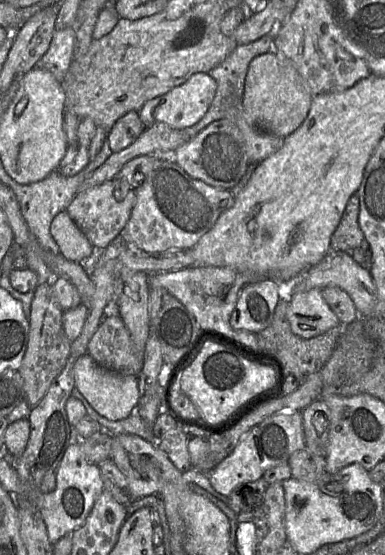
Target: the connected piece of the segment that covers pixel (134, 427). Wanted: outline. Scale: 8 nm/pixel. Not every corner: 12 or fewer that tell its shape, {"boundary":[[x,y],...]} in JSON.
{"boundary":[[76,387],[79,399],[87,414],[111,435],[132,434],[158,443],[152,427],[137,410],[125,419],[109,420],[94,410]]}

